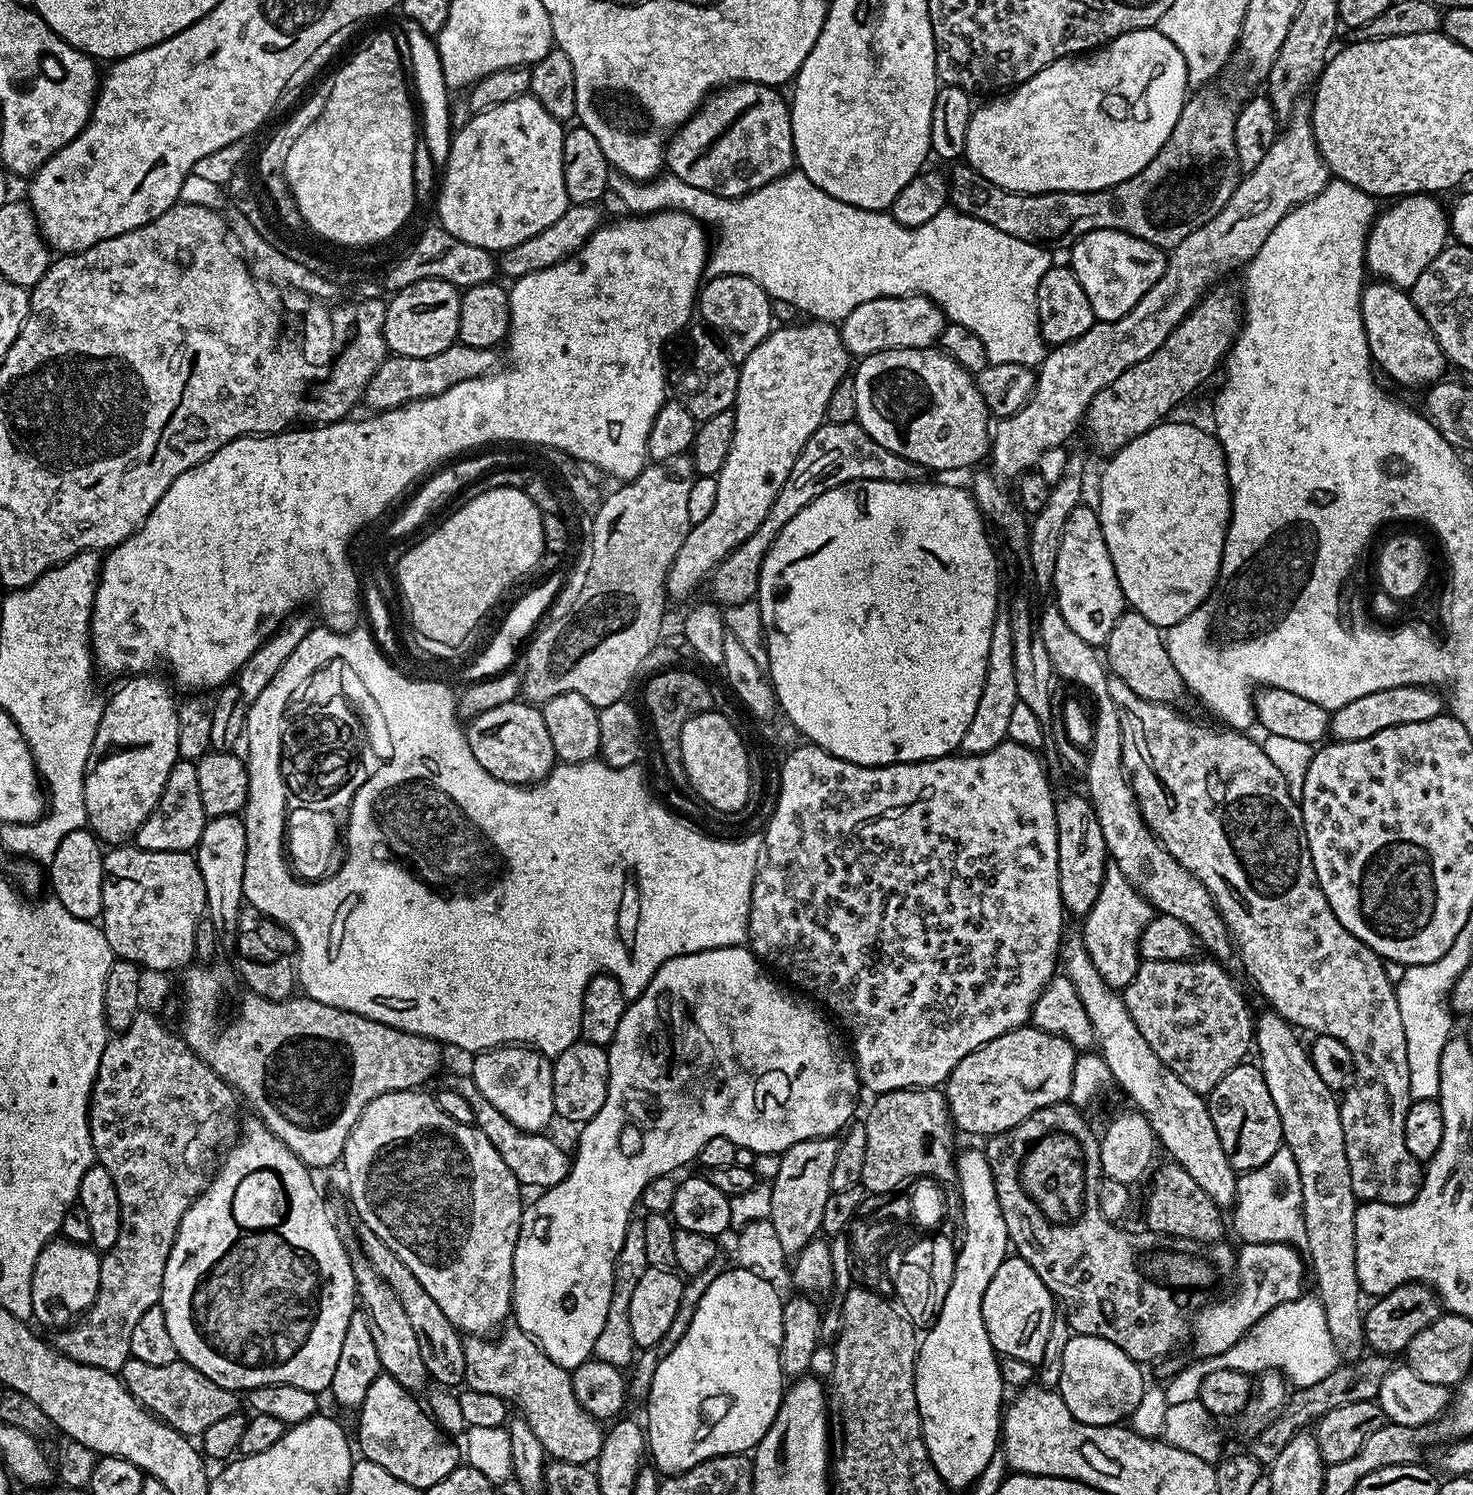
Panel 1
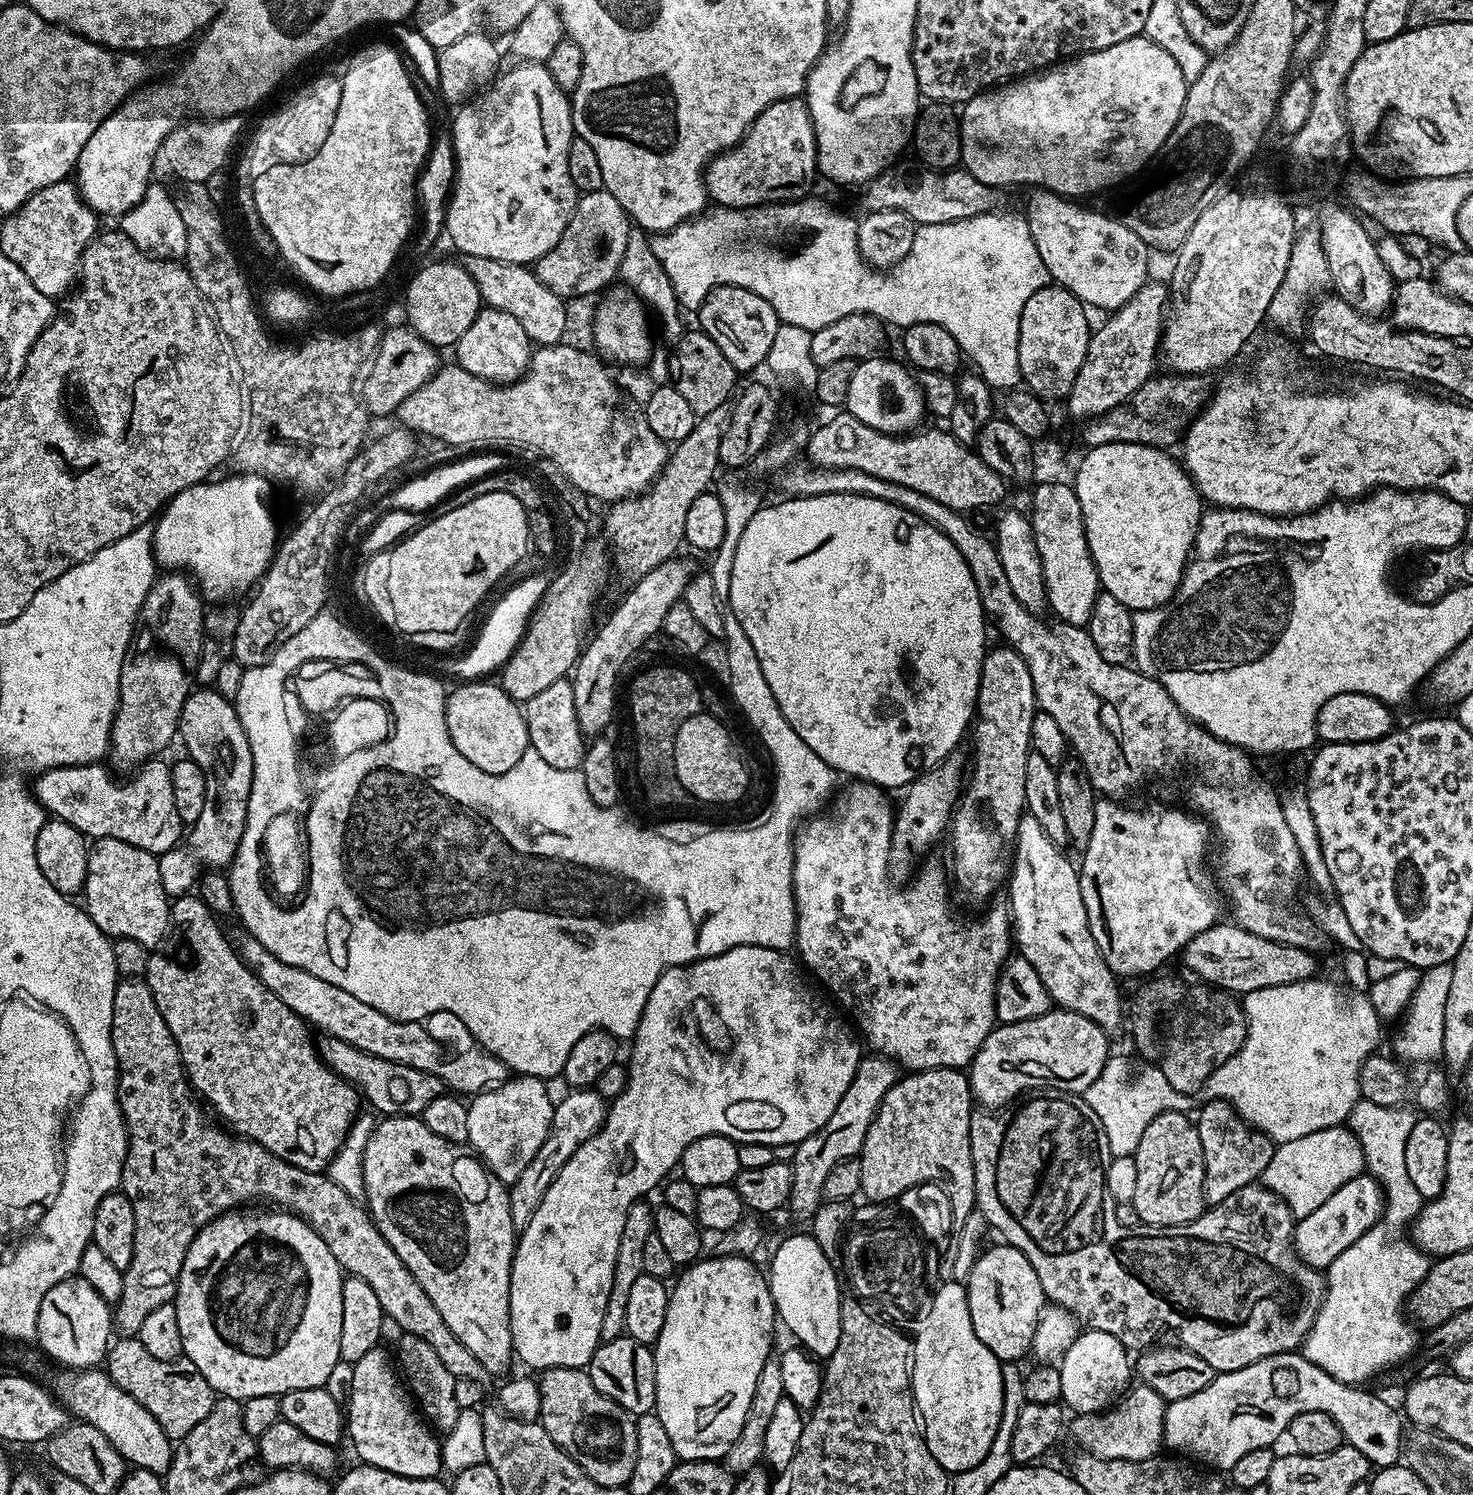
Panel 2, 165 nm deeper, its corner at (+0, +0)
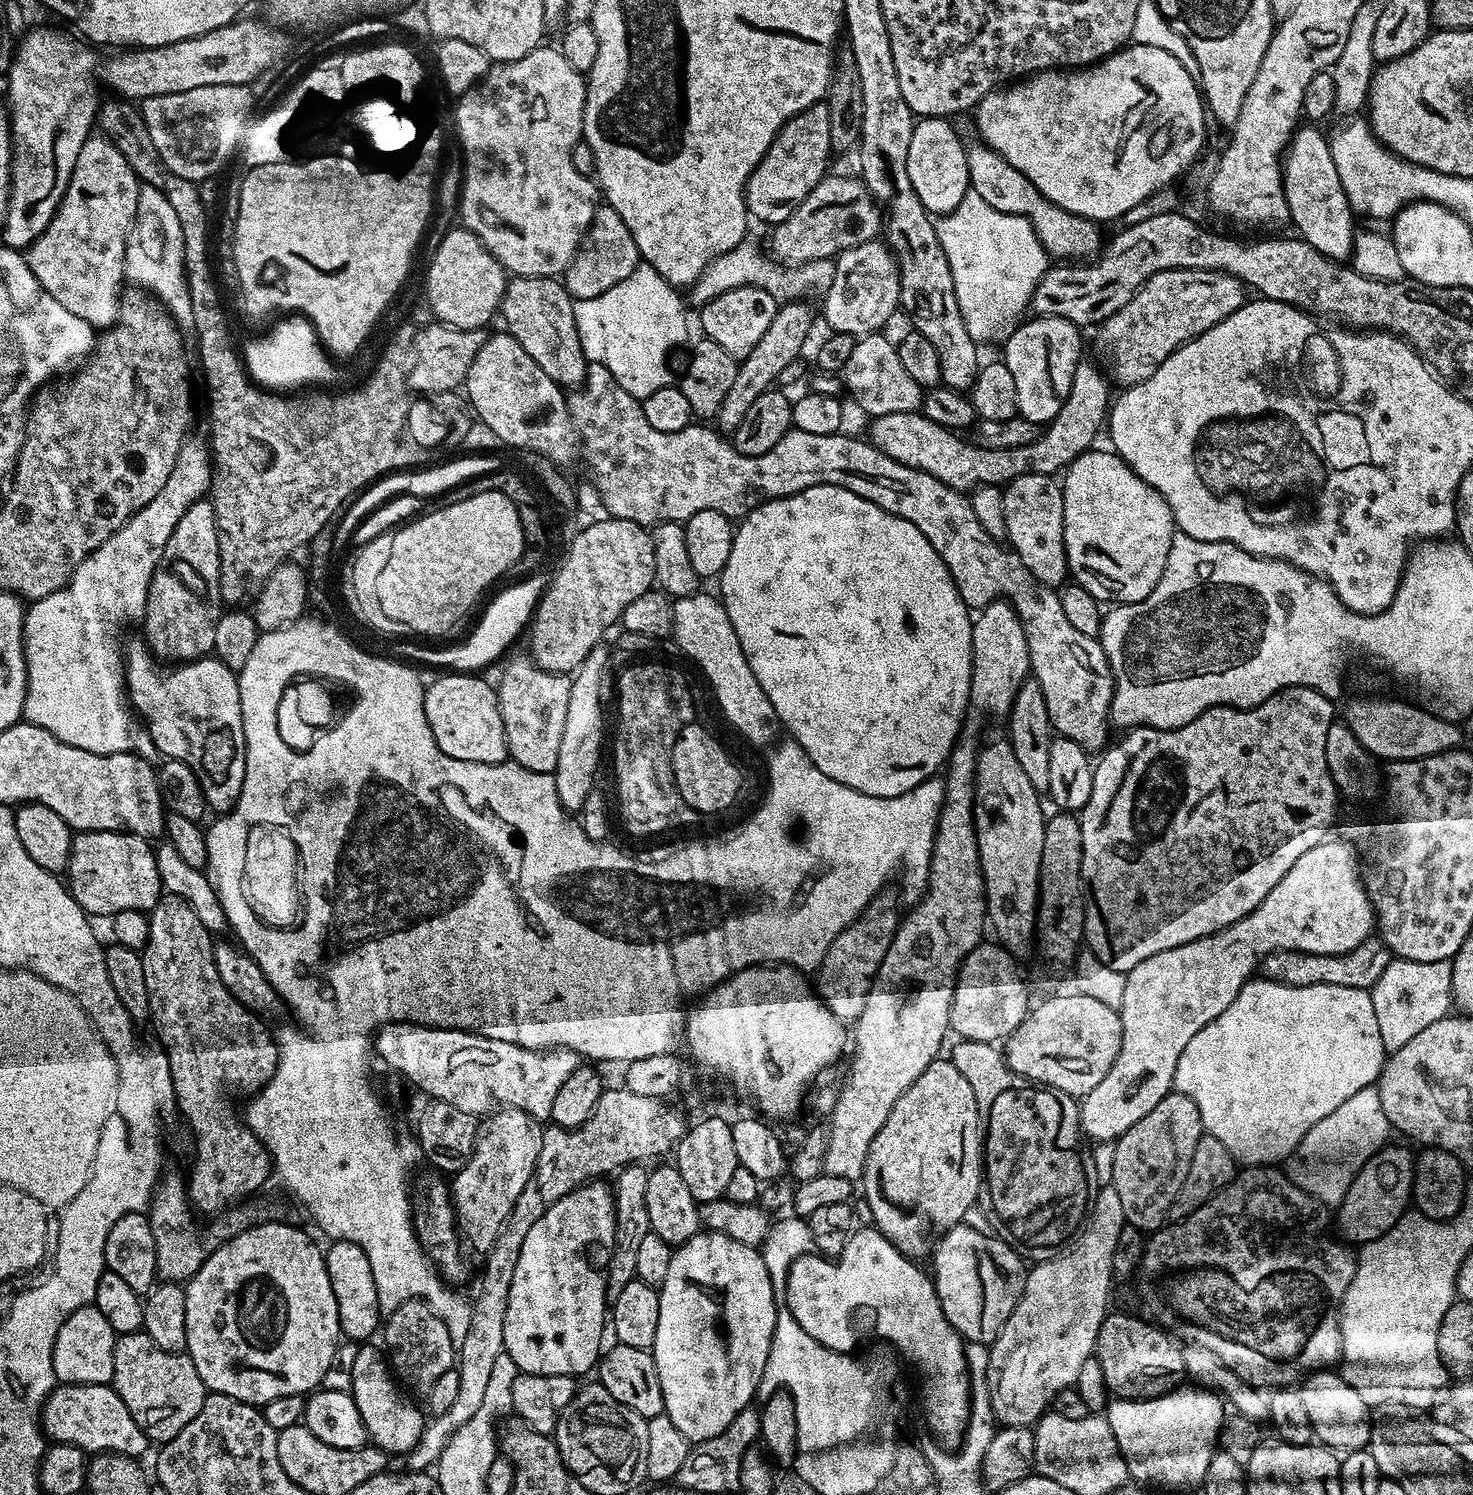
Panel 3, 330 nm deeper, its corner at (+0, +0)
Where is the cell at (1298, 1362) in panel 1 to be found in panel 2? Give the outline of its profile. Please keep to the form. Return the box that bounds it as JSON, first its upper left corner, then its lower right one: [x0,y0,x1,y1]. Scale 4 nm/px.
[1302,1098,1430,1385]

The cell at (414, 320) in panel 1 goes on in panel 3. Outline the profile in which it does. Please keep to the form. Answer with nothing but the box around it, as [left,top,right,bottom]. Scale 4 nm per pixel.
[424,226,510,329]

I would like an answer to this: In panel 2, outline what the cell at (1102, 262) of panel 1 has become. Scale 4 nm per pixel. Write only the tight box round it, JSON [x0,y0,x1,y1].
[1026,190,1150,310]

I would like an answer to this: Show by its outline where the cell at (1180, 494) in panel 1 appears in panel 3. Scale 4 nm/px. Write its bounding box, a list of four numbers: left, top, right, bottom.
[1062,450,1178,606]

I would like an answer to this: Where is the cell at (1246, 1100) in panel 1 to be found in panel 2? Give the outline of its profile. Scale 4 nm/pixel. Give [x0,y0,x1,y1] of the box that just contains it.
[1194,1099,1274,1205]

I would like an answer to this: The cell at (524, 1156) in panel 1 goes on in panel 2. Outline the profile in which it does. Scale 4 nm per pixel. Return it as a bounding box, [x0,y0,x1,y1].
[318,1035,446,1117]

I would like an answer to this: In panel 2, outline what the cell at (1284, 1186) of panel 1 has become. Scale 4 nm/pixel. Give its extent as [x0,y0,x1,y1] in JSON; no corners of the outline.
[1262,1126,1365,1217]

